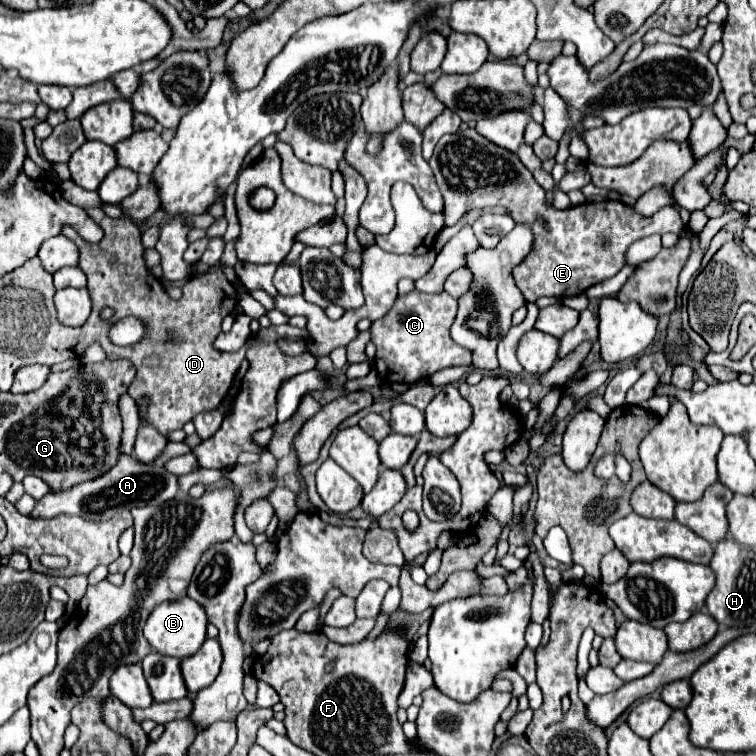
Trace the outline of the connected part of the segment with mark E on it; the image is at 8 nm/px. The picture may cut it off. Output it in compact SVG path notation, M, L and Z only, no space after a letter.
M474 128L442 136L434 148L430 168L444 196L446 226L454 226L462 214L472 208L500 206L516 224L524 224L532 230L532 250L512 270L516 286L528 302L536 302L540 296L576 296L590 286L616 276L626 264L628 246L650 234L674 232L678 236L689 237L692 242L692 254L679 275L678 296L686 291L691 278L700 268L704 253L699 247L699 233L682 224L678 209L662 208L654 216L642 216L620 200L604 200L556 210L546 202L546 190L534 180L532 172L526 170L516 152L492 144Z

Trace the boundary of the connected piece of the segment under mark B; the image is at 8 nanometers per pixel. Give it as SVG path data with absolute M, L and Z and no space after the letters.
M184 596L174 602L162 602L152 610L152 614L148 616L146 626L144 626L144 638L160 654L174 656L174 658L186 658L186 656L196 654L200 650L200 646L204 644L206 624L208 624L208 616L206 616L204 608L196 600Z

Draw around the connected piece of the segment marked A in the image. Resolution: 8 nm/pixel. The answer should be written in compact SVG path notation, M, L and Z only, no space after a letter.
M120 456L116 466L104 472L102 476L94 480L86 480L80 484L74 484L68 490L48 492L34 508L30 516L34 518L54 518L58 514L76 514L86 520L108 520L116 514L116 506L132 508L132 506L144 506L144 504L164 504L172 500L178 492L178 476L170 474L164 468L158 466L144 466L132 456Z

